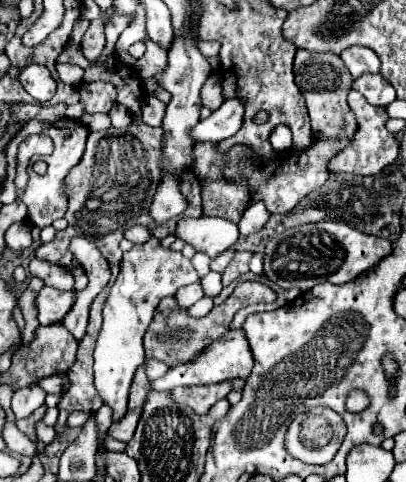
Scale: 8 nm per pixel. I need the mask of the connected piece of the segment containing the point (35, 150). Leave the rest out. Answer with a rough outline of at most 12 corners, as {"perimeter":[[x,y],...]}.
{"perimeter":[[47,135],[27,137],[17,153],[17,191],[23,193],[31,155],[51,155]]}

